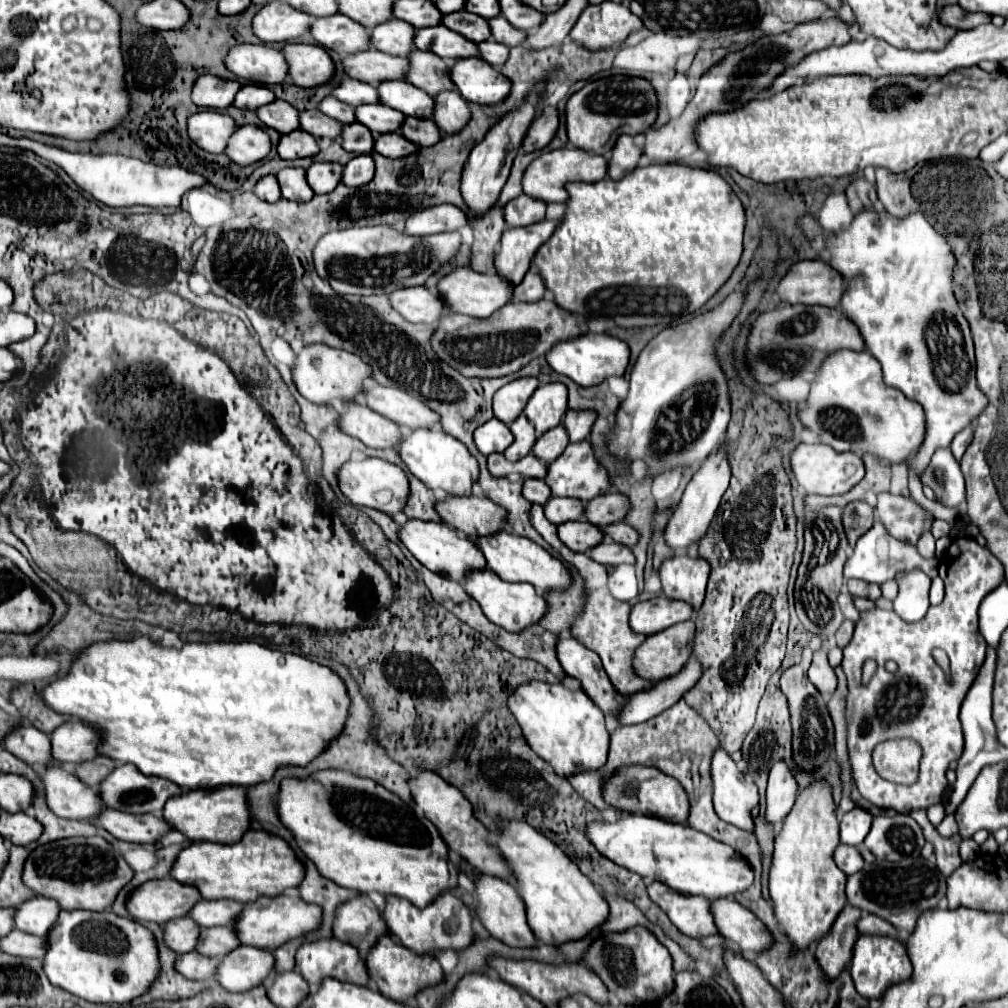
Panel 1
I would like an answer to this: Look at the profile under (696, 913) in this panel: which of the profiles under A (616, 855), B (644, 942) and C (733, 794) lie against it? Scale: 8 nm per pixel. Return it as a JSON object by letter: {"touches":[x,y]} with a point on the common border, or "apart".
{"A":{"touches":[678,890]},"B":"apart","C":"apart"}

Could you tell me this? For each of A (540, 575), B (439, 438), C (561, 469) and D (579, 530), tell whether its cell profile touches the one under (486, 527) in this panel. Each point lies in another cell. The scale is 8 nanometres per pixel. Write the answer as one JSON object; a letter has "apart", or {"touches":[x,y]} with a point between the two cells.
{"A":{"touches":[489,534]},"B":{"touches":[457,495]},"C":"apart","D":"apart"}

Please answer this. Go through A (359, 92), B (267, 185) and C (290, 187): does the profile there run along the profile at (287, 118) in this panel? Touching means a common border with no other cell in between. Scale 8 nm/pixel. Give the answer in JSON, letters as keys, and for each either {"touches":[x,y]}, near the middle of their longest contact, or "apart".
{"A":"apart","B":"apart","C":"apart"}

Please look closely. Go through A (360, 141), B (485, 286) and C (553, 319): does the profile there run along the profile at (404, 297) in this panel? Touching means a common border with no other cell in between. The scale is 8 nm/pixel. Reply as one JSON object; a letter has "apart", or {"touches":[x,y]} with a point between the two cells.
{"A":"apart","B":{"touches":[442,300]},"C":{"touches":[440,318]}}

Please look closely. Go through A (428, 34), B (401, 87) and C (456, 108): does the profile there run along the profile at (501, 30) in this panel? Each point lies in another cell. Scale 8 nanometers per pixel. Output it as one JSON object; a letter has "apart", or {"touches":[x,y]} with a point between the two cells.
{"A":"apart","B":"apart","C":"apart"}

